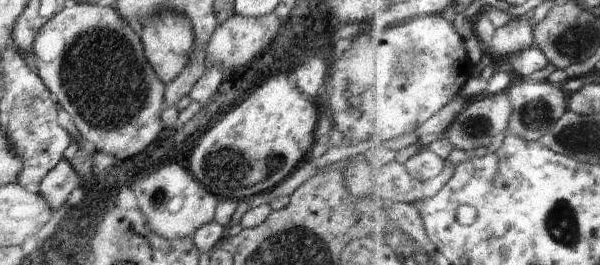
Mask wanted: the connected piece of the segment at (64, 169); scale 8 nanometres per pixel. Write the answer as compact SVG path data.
M64 159L42 179L39 195L48 201L52 210L56 210L73 203L80 190L81 178L71 163Z

